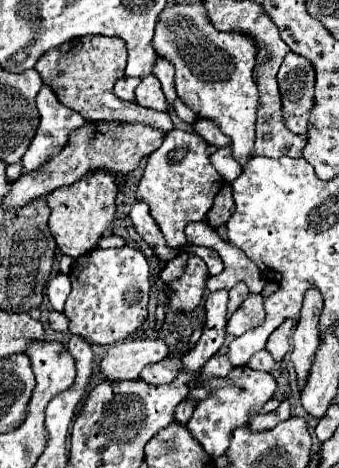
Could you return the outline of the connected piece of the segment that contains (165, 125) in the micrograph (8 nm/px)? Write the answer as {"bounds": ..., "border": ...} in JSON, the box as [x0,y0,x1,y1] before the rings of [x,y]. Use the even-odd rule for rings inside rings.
{"bounds":[36,36,174,134],"border":[[[80,36],[64,46],[60,50],[50,50],[42,54],[42,58],[36,62],[36,70],[40,72],[44,84],[48,84],[58,100],[72,108],[78,110],[84,118],[90,122],[100,122],[100,120],[120,120],[120,122],[140,122],[150,128],[162,130],[168,134],[174,130],[174,122],[168,116],[168,112],[158,112],[152,108],[144,108],[138,102],[124,102],[114,96],[112,88],[116,80],[122,78],[126,68],[126,42],[122,38],[112,38],[112,36]]]}

